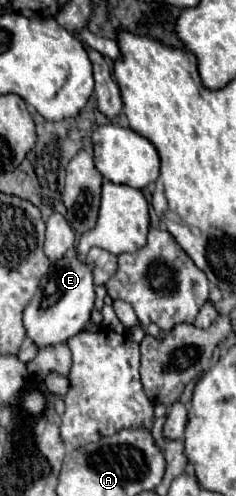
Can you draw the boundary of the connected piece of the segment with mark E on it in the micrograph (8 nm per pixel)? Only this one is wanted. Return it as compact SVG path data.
M69 250L63 258L51 262L49 272L41 278L39 290L31 298L25 308L23 324L27 328L27 336L39 346L53 346L69 340L73 334L79 334L91 318L93 302L95 302L95 284L93 284L93 264L79 260L79 254Z

